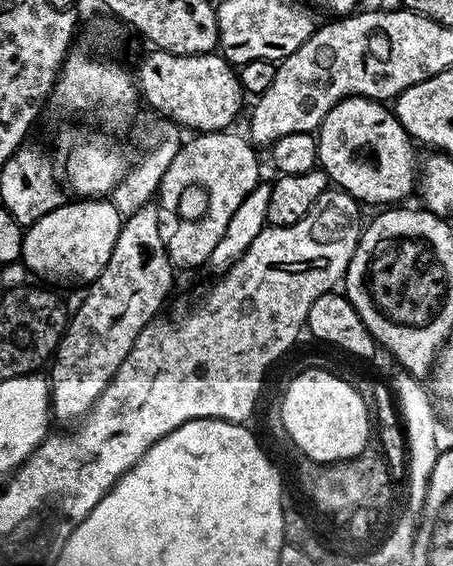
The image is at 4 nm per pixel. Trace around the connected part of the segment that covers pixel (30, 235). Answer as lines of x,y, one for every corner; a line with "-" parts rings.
105,197
80,198
64,202
36,223
29,225
22,237
23,265
38,274
54,276
87,285
94,281
107,265
122,229
123,213

